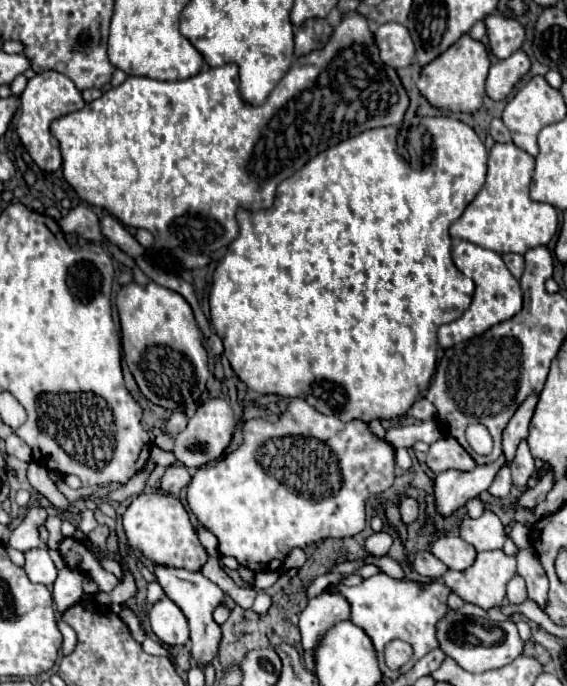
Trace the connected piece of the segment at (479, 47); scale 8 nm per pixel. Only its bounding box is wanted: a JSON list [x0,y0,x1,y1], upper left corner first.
[417,35,491,113]

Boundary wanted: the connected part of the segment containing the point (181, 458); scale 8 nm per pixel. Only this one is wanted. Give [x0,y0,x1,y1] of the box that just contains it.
[173,397,235,467]

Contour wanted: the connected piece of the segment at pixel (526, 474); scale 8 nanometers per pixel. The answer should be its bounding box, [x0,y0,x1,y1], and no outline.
[509,441,535,487]

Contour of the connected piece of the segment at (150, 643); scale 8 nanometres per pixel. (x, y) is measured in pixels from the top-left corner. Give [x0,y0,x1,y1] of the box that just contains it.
[142,637,173,660]

